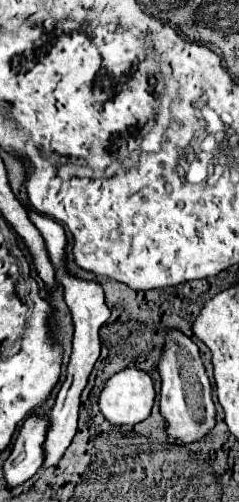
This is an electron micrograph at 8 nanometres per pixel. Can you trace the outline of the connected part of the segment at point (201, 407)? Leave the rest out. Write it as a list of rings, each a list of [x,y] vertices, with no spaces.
[[[172,329],[166,333],[166,351],[162,353],[158,371],[162,375],[160,415],[166,423],[166,435],[174,441],[196,443],[210,435],[216,425],[216,407],[212,401],[212,385],[204,371],[198,347],[184,333]]]

